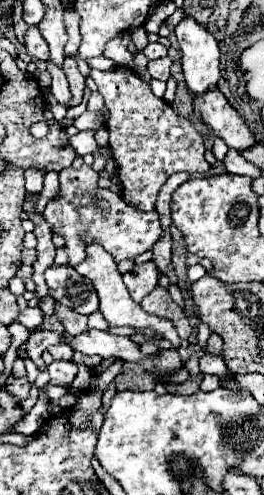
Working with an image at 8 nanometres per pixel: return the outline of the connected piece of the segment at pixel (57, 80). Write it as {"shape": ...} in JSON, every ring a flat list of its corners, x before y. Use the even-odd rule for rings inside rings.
{"shape":[[48,60,46,64,48,64,48,72,52,74,52,86,50,86,50,90,52,90,54,98,56,98,60,104,66,106,66,102,70,100,70,90,68,90,66,74,64,74,64,70,62,70,60,66,56,66,52,60]]}

